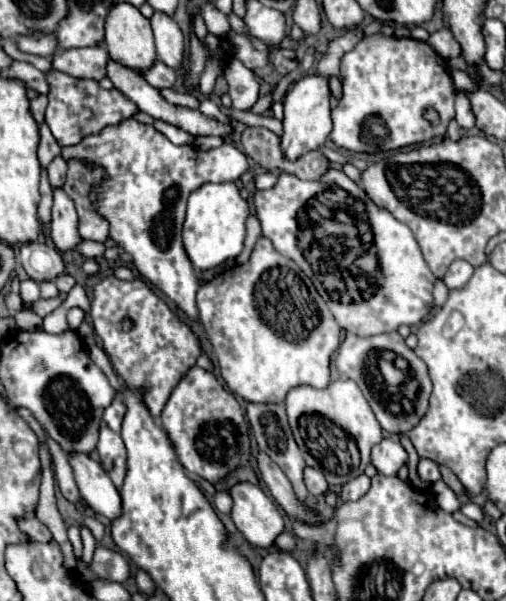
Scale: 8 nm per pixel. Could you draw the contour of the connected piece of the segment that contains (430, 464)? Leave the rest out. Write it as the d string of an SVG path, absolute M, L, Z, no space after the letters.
M421 458L419 460L419 466L417 466L417 474L423 482L427 484L433 484L437 480L441 480L441 474L439 474L439 468L433 460L427 460L427 458Z

